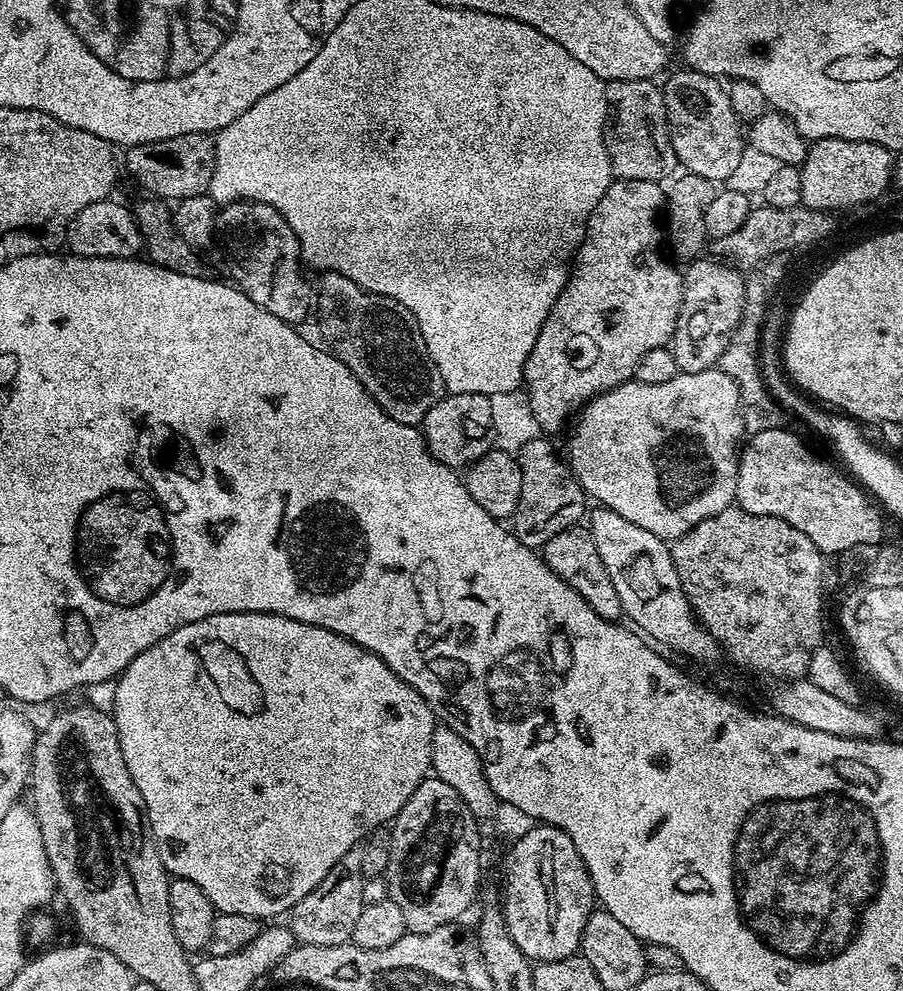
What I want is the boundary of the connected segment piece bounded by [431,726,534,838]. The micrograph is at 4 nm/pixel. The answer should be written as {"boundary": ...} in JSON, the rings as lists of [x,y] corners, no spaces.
{"boundary":[[[440,726],[433,731],[431,769],[448,790],[453,793],[456,791],[464,799],[467,811],[475,816],[477,821],[493,820],[497,830],[506,836],[512,836],[511,838],[523,838],[534,827],[534,821],[522,814],[518,806],[510,806],[498,799],[484,759],[480,757],[478,750],[474,750],[474,746],[470,746],[470,742],[466,742],[466,738],[454,734],[454,730]]]}

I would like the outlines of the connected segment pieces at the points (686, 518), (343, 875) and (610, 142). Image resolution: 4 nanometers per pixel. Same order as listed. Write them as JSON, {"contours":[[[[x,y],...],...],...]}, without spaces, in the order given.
{"contours":[[[[719,367],[707,368],[705,372],[680,372],[670,382],[661,384],[642,384],[633,378],[608,392],[603,392],[596,399],[588,401],[586,407],[579,413],[575,424],[576,433],[573,434],[572,441],[568,444],[566,463],[572,469],[572,474],[580,483],[581,488],[591,499],[593,496],[597,500],[595,503],[599,507],[609,508],[614,514],[626,518],[626,522],[634,522],[634,526],[642,526],[642,530],[650,530],[650,534],[654,534],[659,540],[675,542],[693,528],[697,528],[703,520],[714,518],[718,513],[729,511],[733,507],[736,500],[740,454],[742,441],[745,439],[746,425],[738,386],[734,386],[731,378],[720,371]]],[[[359,867],[343,868],[329,876],[310,894],[306,894],[306,898],[302,898],[302,902],[298,902],[290,910],[286,924],[301,945],[329,948],[331,945],[342,945],[349,939],[352,928],[366,905],[364,901],[366,879]]],[[[655,79],[607,81],[608,118],[604,121],[604,145],[610,154],[613,177],[622,180],[655,180],[667,172],[675,173],[678,161],[668,133],[666,102]]]]}

